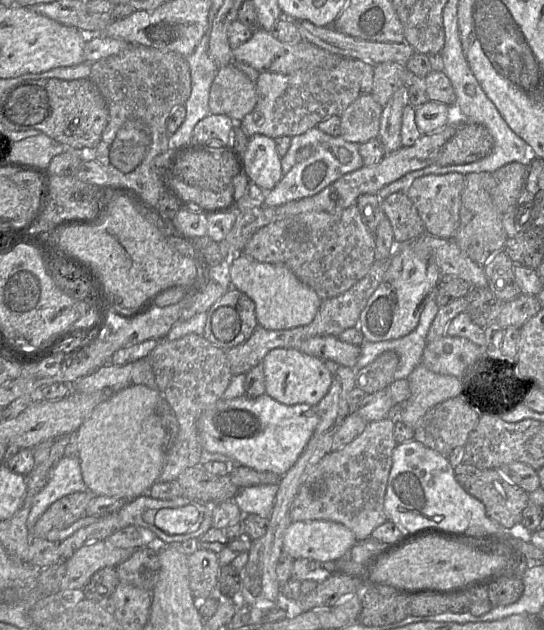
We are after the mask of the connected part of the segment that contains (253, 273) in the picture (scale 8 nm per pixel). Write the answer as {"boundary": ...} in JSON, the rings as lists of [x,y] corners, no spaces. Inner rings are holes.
{"boundary":[[[239,253],[230,259],[221,274],[225,274],[232,288],[253,300],[258,325],[268,330],[284,330],[309,324],[322,303],[318,294],[284,264],[261,263]]]}

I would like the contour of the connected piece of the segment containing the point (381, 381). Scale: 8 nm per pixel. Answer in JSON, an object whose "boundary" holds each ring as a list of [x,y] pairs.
{"boundary":[[[393,351],[379,355],[371,364],[355,372],[355,385],[367,394],[386,389],[394,381],[399,356]]]}

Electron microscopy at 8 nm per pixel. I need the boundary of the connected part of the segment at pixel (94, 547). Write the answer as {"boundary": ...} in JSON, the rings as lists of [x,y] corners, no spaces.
{"boundary":[[[106,539],[92,542],[78,549],[65,560],[64,590],[82,590],[91,576],[105,567],[116,567],[127,560],[137,548],[118,548]]]}

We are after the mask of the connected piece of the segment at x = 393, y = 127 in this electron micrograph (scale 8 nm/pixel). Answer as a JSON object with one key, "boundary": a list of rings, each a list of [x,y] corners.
{"boundary":[[[408,86],[400,87],[383,107],[380,118],[378,138],[385,155],[398,150],[401,146],[401,123],[404,108],[408,105]]]}

